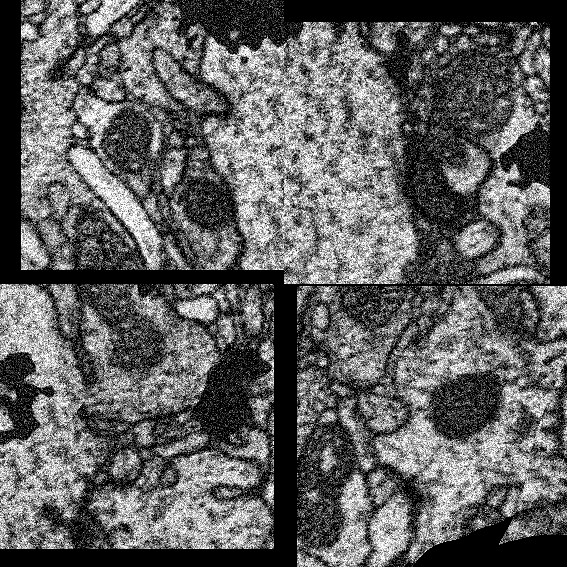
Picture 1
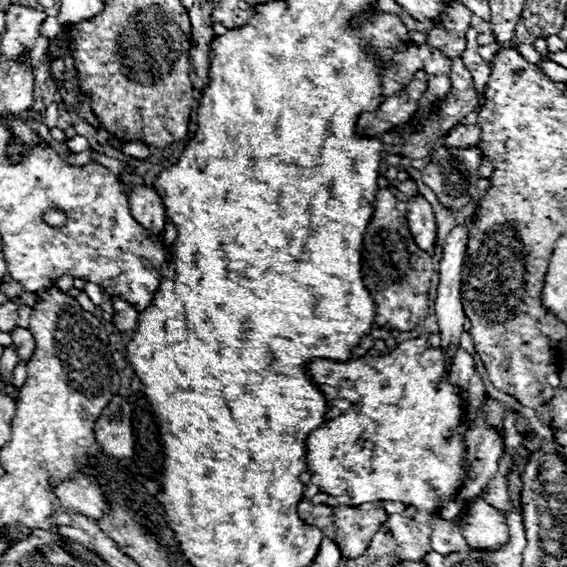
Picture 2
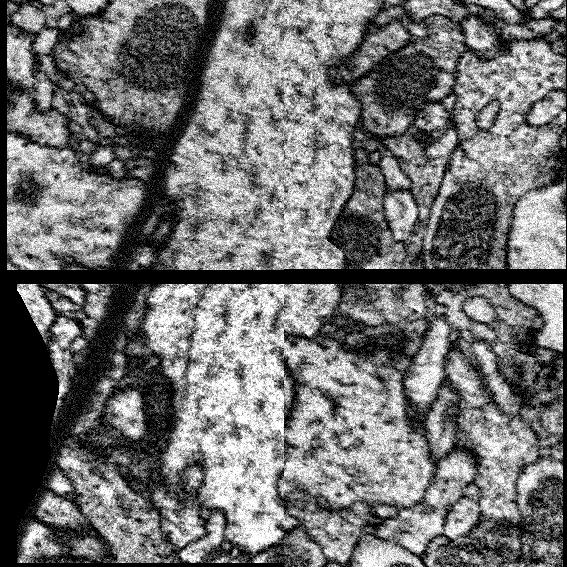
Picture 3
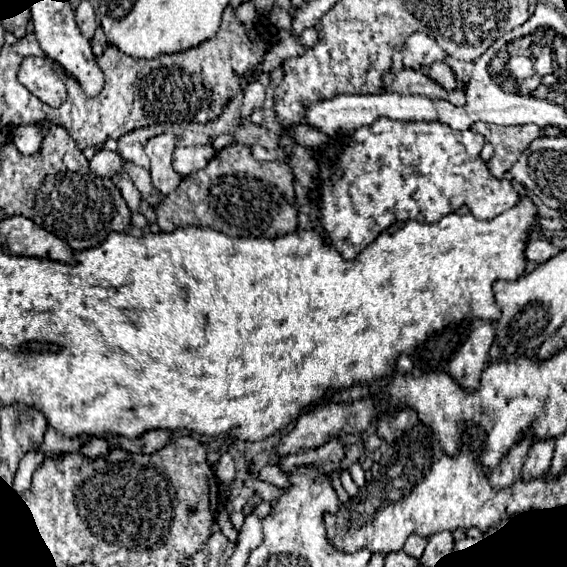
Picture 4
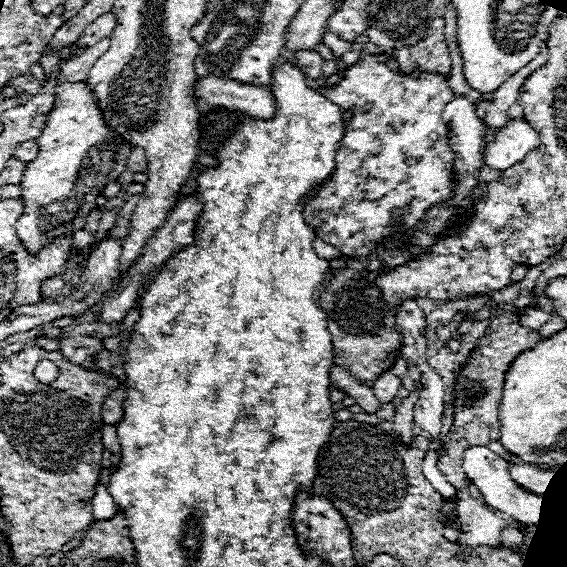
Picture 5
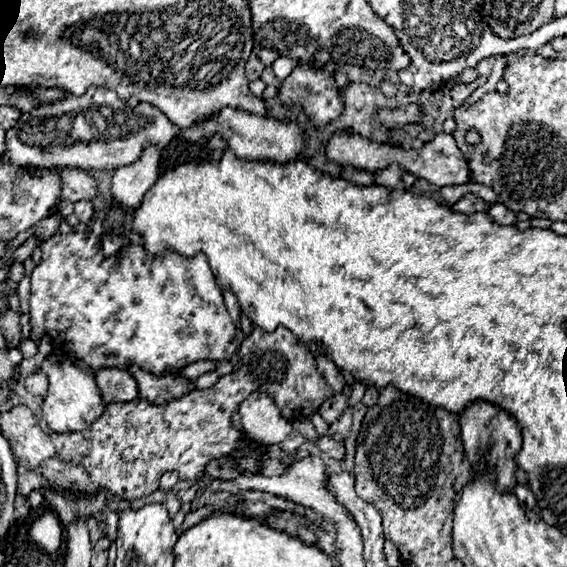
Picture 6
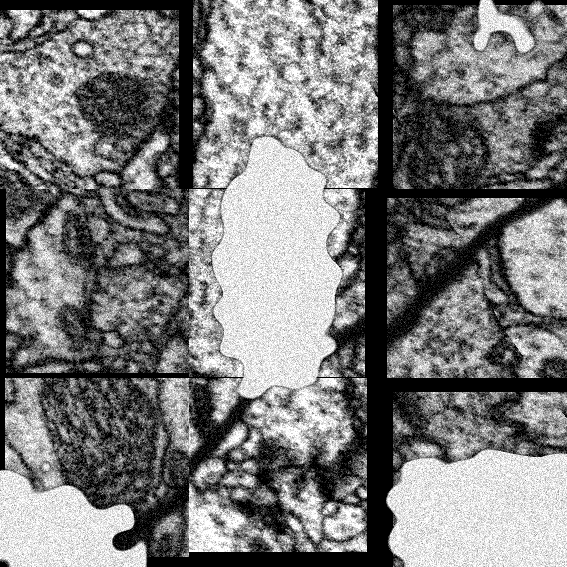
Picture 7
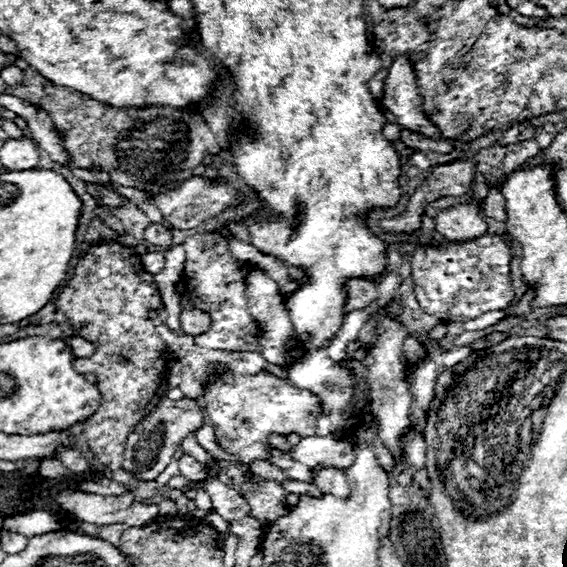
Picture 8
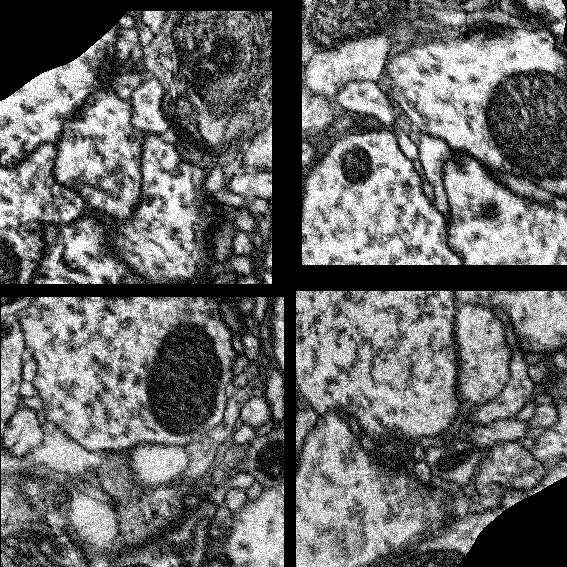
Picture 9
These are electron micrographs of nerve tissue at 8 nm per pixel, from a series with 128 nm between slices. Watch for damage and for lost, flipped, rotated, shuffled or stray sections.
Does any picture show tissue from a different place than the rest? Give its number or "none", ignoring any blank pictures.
9

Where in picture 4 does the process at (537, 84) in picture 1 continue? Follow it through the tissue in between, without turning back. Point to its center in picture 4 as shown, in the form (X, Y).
(415, 544)

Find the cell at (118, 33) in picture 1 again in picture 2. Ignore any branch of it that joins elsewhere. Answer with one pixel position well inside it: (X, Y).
(449, 37)

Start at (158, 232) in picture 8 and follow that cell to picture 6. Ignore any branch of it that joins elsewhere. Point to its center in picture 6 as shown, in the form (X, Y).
(335, 450)

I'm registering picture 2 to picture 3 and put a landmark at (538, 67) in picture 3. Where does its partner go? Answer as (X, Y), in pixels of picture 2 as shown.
(551, 100)

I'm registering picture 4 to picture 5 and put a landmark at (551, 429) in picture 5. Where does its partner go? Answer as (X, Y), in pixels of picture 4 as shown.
(134, 11)

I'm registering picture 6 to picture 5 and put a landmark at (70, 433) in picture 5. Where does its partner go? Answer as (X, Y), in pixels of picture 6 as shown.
(531, 187)

